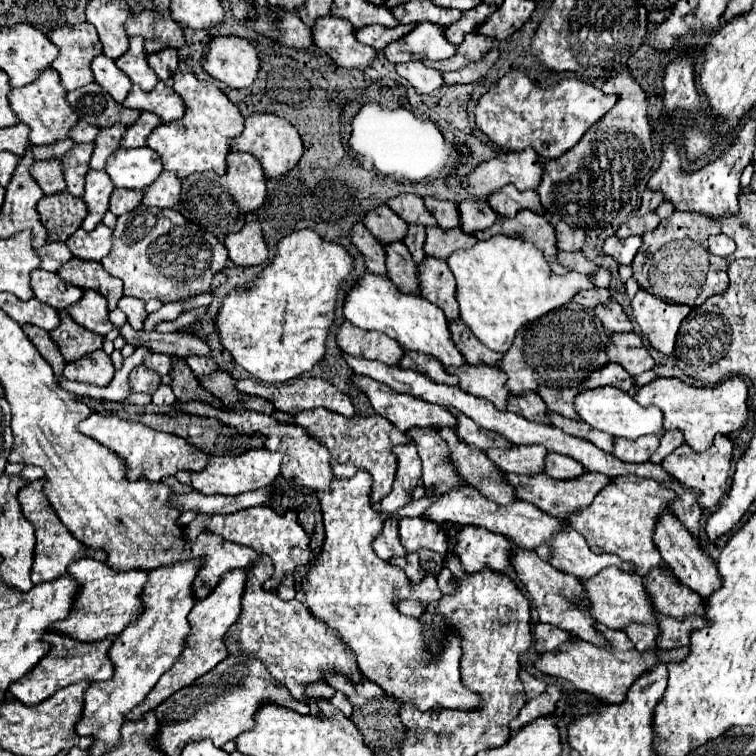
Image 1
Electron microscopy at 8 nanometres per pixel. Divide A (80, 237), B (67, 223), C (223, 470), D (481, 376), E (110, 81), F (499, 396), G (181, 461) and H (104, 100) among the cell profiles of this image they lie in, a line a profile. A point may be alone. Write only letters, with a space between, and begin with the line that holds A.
A
B
C
D F
E
G
H

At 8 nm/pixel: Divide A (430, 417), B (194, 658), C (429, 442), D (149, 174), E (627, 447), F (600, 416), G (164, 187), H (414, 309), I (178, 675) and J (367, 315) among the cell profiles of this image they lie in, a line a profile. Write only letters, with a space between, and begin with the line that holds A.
A
B I
C
D
E
F
G
H J

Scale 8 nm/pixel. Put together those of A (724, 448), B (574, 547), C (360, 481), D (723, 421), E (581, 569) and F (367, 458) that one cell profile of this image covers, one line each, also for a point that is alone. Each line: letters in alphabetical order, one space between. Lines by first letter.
A
B E
C
D
F

